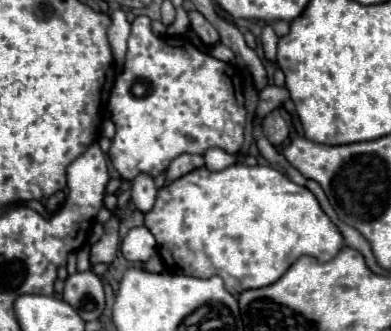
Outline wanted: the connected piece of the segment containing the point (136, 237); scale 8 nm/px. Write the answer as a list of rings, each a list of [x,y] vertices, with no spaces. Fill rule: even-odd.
[[[146,226],[132,228],[122,240],[122,254],[130,262],[146,262],[156,254],[156,238]]]

